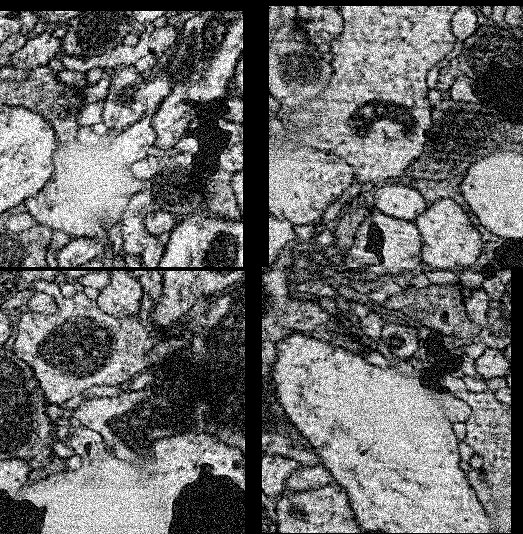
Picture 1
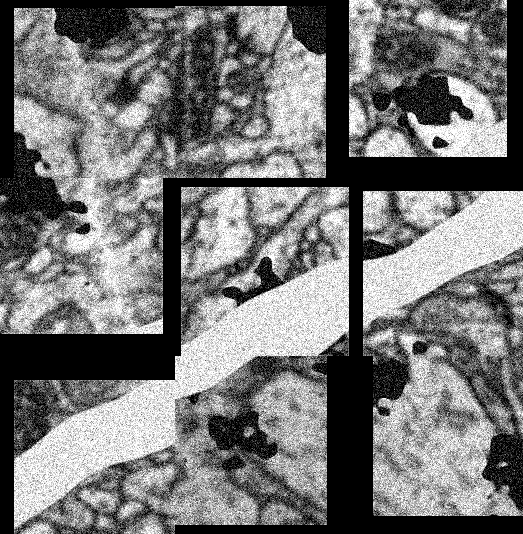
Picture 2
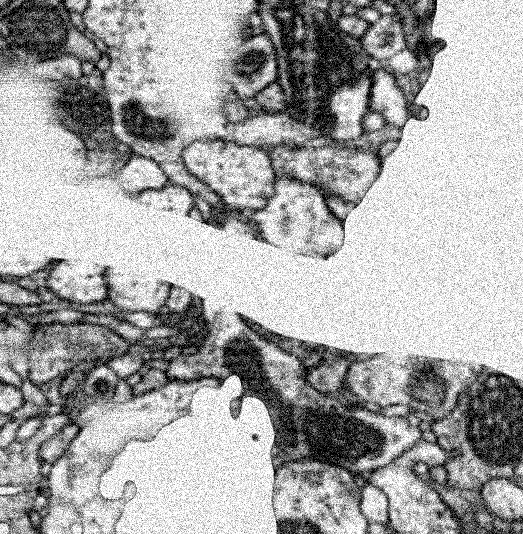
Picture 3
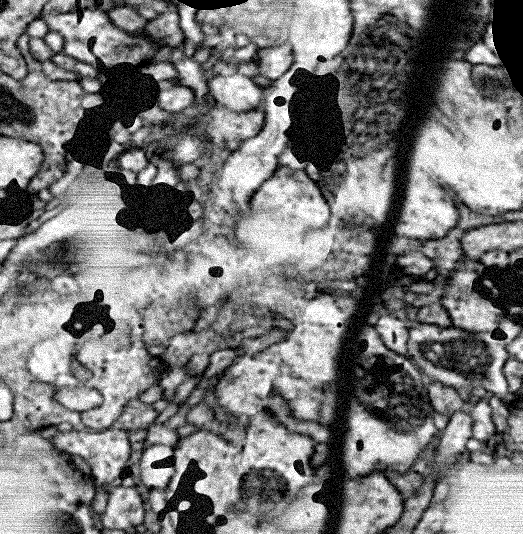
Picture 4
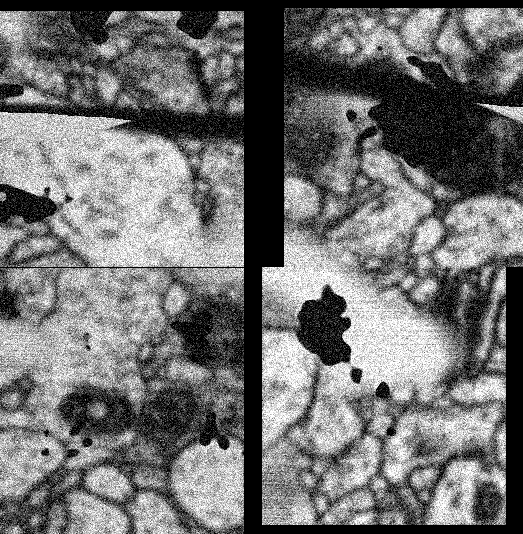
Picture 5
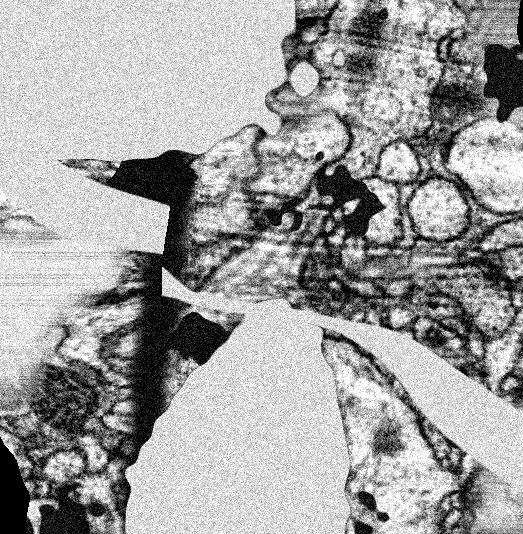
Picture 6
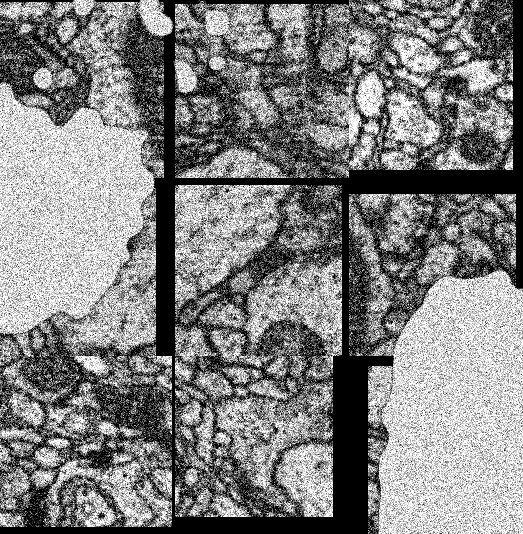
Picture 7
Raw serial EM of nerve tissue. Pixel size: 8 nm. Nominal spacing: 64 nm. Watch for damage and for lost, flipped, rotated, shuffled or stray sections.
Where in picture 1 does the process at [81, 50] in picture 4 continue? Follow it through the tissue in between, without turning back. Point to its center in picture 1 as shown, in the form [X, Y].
[41, 50]

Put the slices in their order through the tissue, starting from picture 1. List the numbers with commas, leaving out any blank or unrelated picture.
1, 5, 3, 2, 6, 7, 4

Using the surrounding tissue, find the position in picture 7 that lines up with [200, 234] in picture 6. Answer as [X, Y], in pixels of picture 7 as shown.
[298, 89]

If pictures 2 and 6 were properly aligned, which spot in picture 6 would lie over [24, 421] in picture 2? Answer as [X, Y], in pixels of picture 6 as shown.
[69, 400]

